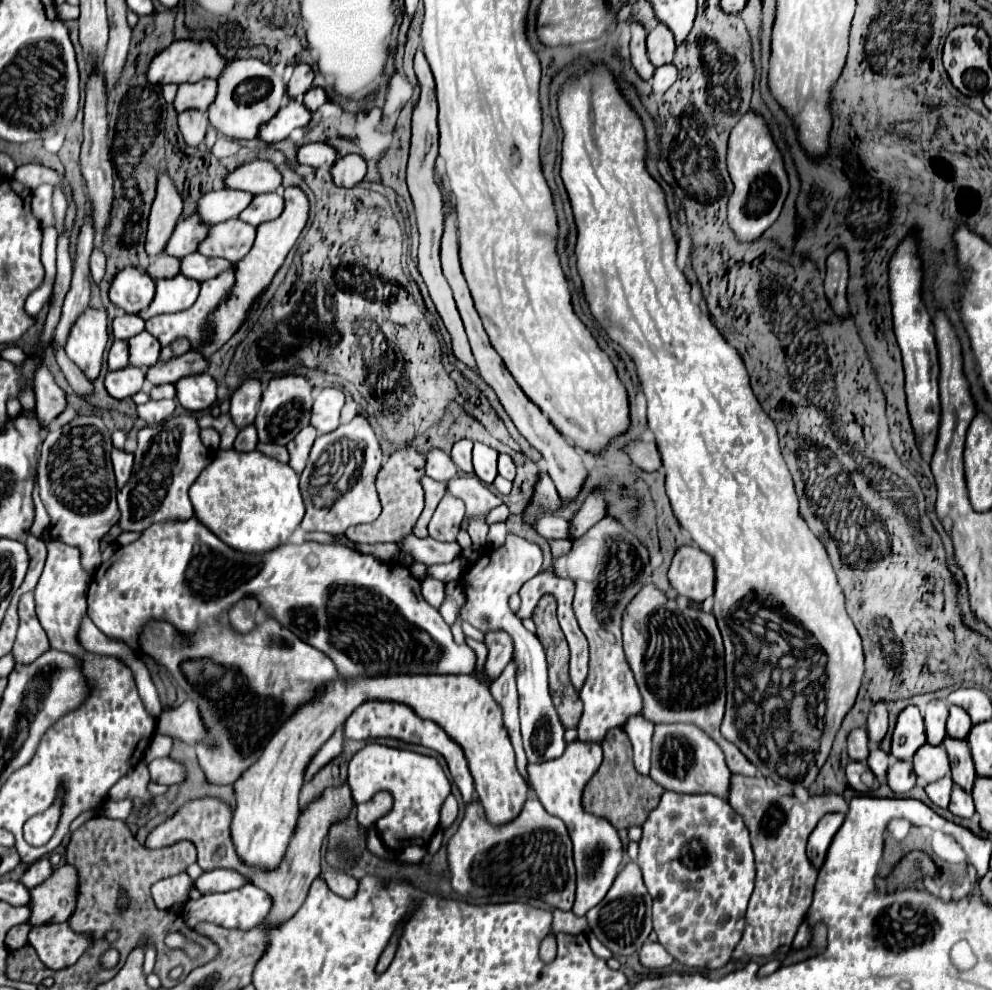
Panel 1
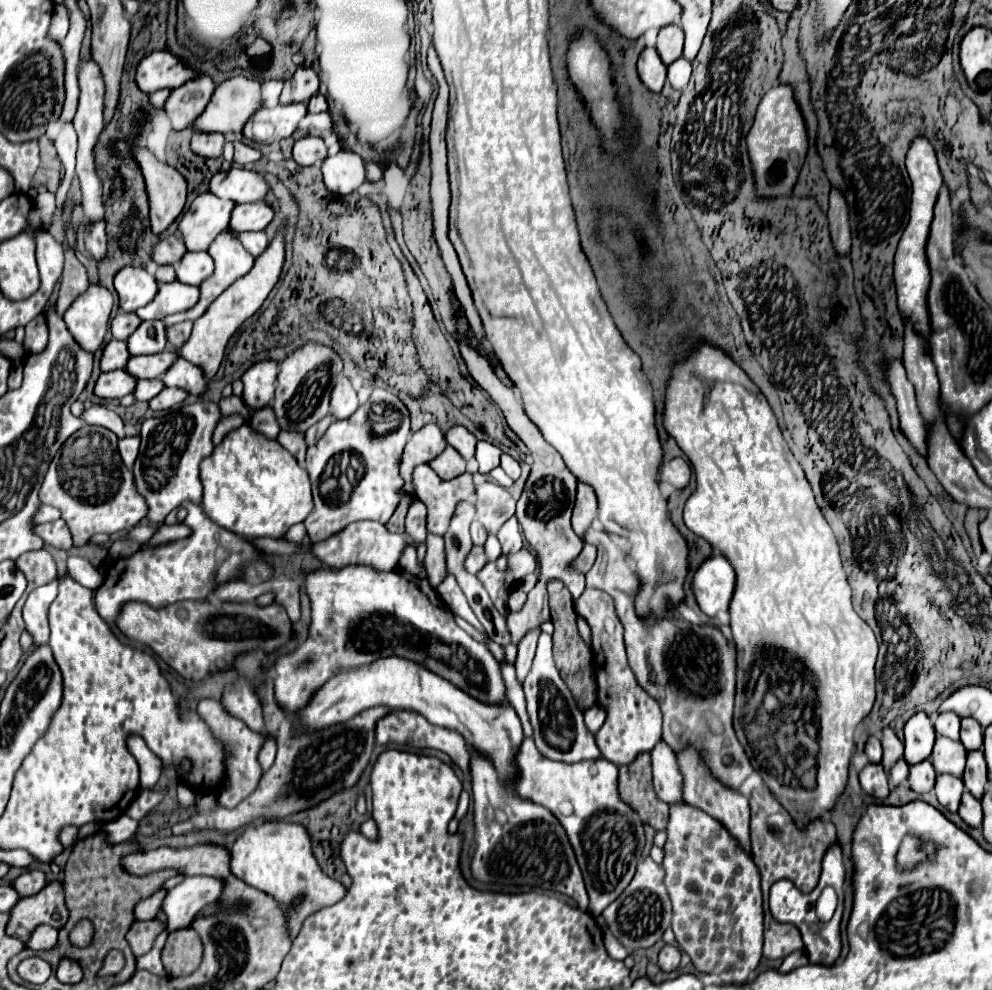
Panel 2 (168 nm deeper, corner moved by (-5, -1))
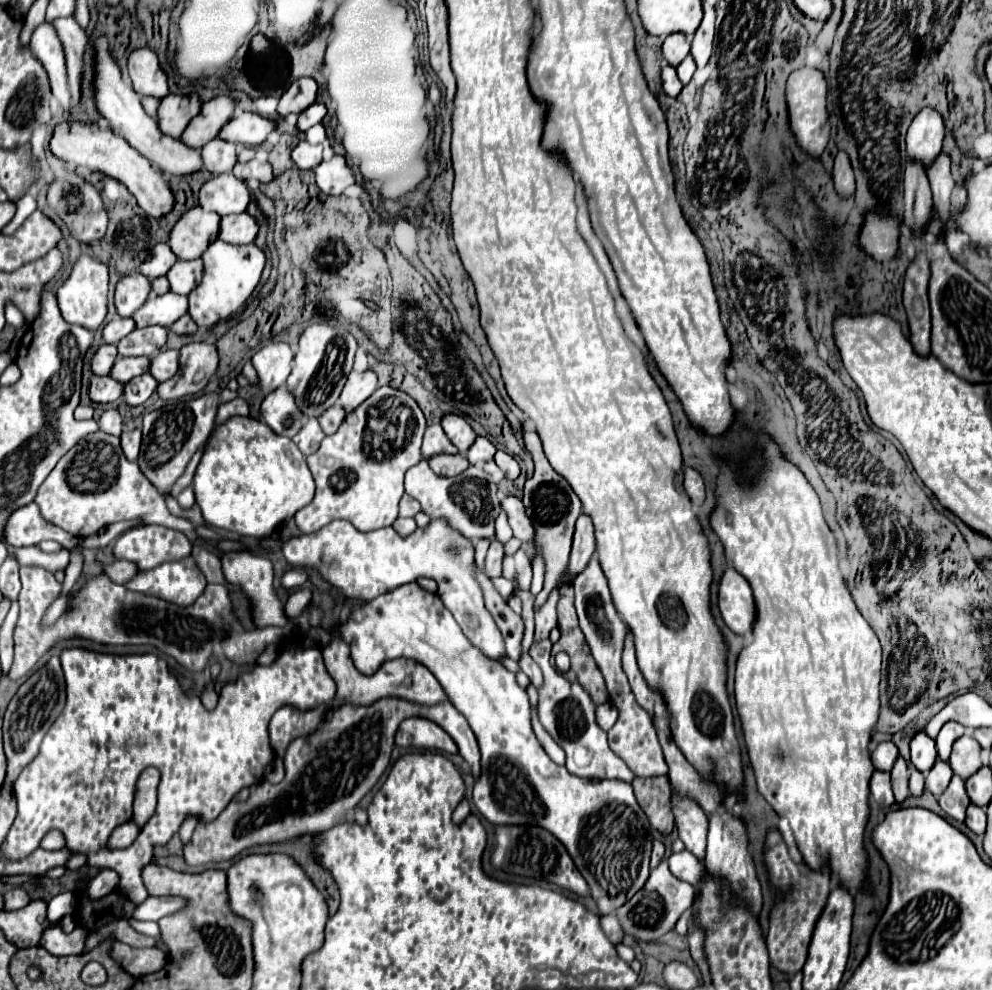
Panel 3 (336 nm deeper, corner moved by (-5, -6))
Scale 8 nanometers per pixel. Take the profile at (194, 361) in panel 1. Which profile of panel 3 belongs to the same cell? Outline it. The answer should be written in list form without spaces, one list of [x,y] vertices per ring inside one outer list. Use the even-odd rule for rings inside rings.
[[[118,357],[110,371],[110,377],[114,377],[120,383],[128,383],[132,377],[148,371],[148,365],[150,359],[146,357]]]

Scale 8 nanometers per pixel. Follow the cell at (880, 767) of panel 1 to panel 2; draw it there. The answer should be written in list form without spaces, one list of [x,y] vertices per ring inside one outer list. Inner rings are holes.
[[[904,758],[899,759],[888,773],[888,781],[891,789],[894,789],[898,784],[906,782],[906,776],[909,774],[909,765]]]

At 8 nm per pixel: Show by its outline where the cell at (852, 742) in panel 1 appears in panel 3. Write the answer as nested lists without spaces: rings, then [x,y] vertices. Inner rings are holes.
[[[884,741],[872,751],[872,761],[878,771],[892,771],[896,759],[898,759],[898,747],[892,741]]]

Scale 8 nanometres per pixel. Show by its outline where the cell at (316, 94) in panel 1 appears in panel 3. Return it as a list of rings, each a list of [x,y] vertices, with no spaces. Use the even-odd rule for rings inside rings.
[[[312,103],[308,109],[304,109],[302,113],[300,113],[300,117],[298,117],[298,131],[308,131],[312,125],[316,125],[316,123],[320,123],[322,119],[324,119],[324,115],[326,115],[326,107],[324,107],[324,103]]]

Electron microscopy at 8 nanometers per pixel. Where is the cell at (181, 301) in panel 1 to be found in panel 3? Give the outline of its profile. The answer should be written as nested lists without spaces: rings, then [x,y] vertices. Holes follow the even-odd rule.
[[[168,291],[160,297],[150,295],[148,301],[132,315],[132,319],[136,321],[136,327],[146,327],[146,325],[170,327],[186,311],[188,311],[188,297]]]

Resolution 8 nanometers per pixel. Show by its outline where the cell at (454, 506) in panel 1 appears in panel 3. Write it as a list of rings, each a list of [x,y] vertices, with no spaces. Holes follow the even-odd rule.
[[[478,569],[478,583],[482,585],[484,597],[486,597],[486,607],[490,609],[492,617],[498,621],[498,627],[504,635],[506,641],[506,653],[510,659],[520,661],[522,657],[522,637],[524,637],[524,621],[520,615],[516,615],[506,601],[500,597],[500,593],[494,589],[494,585],[490,583],[490,579],[486,575],[482,575]]]

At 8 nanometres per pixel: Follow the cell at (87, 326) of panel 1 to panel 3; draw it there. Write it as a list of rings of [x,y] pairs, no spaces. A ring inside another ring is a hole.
[[[82,253],[76,259],[72,273],[68,275],[68,279],[60,285],[60,289],[56,293],[62,317],[66,321],[82,325],[90,331],[96,331],[106,317],[106,311],[108,311],[106,295],[108,295],[108,265],[92,255],[86,255],[86,253]]]

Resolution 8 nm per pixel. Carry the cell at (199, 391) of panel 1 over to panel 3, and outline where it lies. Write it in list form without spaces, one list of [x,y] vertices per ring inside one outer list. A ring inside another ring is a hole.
[[[160,351],[150,361],[150,375],[160,383],[170,379],[176,373],[176,369],[178,369],[178,351]]]

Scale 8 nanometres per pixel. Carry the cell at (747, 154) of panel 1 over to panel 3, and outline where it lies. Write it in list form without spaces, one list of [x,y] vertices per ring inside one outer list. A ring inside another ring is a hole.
[[[802,67],[794,71],[788,79],[786,101],[788,101],[788,111],[790,111],[790,127],[794,135],[798,137],[800,147],[808,151],[810,155],[822,155],[832,131],[832,123],[828,115],[828,81],[824,73],[812,67]]]

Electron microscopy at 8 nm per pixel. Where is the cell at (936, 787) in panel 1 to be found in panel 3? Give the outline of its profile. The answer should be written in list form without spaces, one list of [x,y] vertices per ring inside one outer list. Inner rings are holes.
[[[956,775],[956,777],[950,781],[946,793],[942,793],[942,797],[940,797],[940,807],[942,807],[950,817],[954,817],[956,821],[964,821],[964,817],[966,817],[966,807],[968,807],[968,805],[970,805],[970,797],[968,797],[968,793],[966,793],[966,789],[964,789],[964,781]]]

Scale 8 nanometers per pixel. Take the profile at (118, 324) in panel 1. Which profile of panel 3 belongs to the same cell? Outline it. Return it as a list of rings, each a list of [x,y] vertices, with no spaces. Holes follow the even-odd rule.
[[[116,317],[112,319],[110,323],[106,323],[104,331],[102,331],[102,337],[104,337],[104,343],[118,343],[122,337],[126,337],[130,331],[134,331],[134,319],[122,319],[122,317]]]

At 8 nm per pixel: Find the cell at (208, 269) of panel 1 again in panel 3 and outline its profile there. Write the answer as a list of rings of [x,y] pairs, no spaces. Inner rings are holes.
[[[194,259],[194,261],[176,261],[172,265],[172,269],[166,273],[166,279],[170,283],[170,291],[178,293],[178,295],[188,295],[194,285],[198,285],[198,281],[202,279],[202,261]]]

